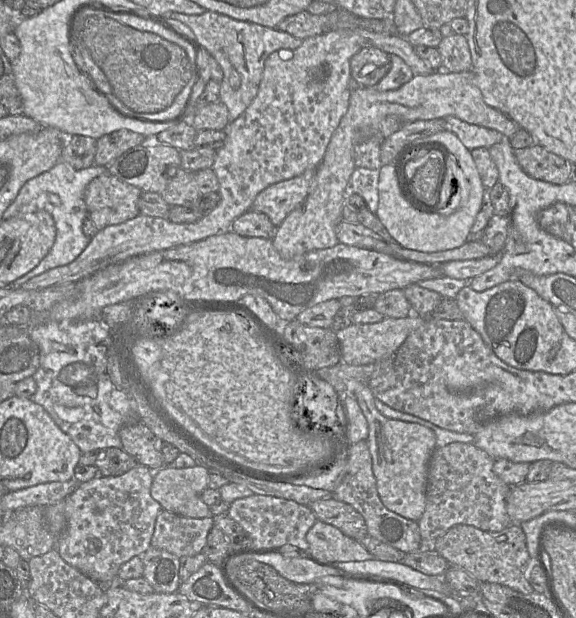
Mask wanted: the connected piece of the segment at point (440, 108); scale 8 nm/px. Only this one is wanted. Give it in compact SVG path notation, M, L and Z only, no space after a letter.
M437 70L428 75L416 74L411 80L395 90L378 91L374 87L358 87L351 91L349 106L326 148L322 161L315 169L313 186L305 201L291 211L284 221L276 228L272 243L279 254L285 259L292 259L312 250L326 249L339 243L336 226L342 220L342 208L349 192L351 175L356 168L354 162L355 146L372 136L380 136L380 124L386 117L396 117L404 124L416 120L441 119L454 116L469 124L493 129L505 137L511 138L519 128L518 124L507 115L487 105L478 86L475 84L474 73L470 71L453 73Z

